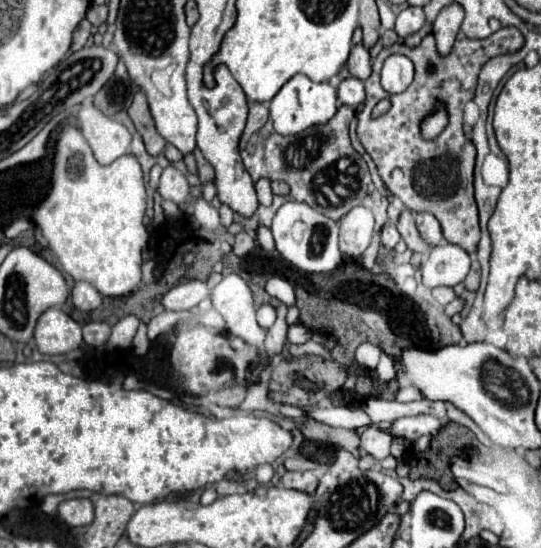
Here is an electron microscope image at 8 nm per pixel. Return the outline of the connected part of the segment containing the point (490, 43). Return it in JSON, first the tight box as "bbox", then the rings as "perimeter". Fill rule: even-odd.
{"bbox":[357,28,525,254],"perimeter":[[[501,28],[485,40],[459,38],[455,42],[451,54],[441,58],[437,54],[433,36],[429,34],[415,48],[407,48],[405,44],[393,44],[389,48],[383,48],[379,52],[379,56],[373,60],[371,76],[363,82],[367,100],[363,104],[363,110],[357,116],[359,118],[357,136],[359,136],[365,152],[377,164],[381,180],[385,182],[389,192],[393,196],[397,196],[409,210],[431,212],[439,220],[445,240],[461,246],[467,254],[477,252],[477,244],[479,244],[481,236],[479,236],[477,204],[473,198],[473,176],[467,176],[461,170],[461,166],[475,166],[475,148],[465,144],[469,140],[463,136],[463,130],[461,130],[463,108],[465,108],[467,100],[471,100],[475,94],[477,76],[479,76],[481,66],[497,54],[517,52],[523,46],[523,42],[525,42],[525,38],[517,28]],[[391,54],[403,54],[403,56],[411,58],[411,62],[415,64],[415,80],[401,94],[389,94],[379,84],[381,64]],[[381,98],[389,98],[393,106],[385,116],[373,118],[371,110],[375,108],[375,104]],[[435,100],[447,102],[449,126],[441,132],[441,136],[437,140],[425,142],[419,134],[419,124],[421,124],[421,118],[433,110]]]}

